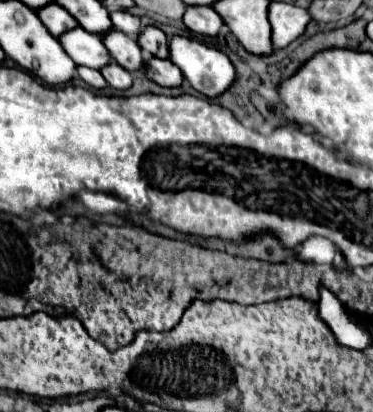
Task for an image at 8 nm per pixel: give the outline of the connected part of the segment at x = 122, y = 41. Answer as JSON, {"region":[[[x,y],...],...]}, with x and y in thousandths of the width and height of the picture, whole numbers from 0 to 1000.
{"region":[[[292,70],[287,80],[276,80],[271,95],[276,95],[287,124],[298,129],[298,138],[324,163],[335,163],[340,172],[383,163],[383,129],[378,129],[362,95],[340,90],[340,85],[330,85],[324,75],[308,75],[308,70]]]}

